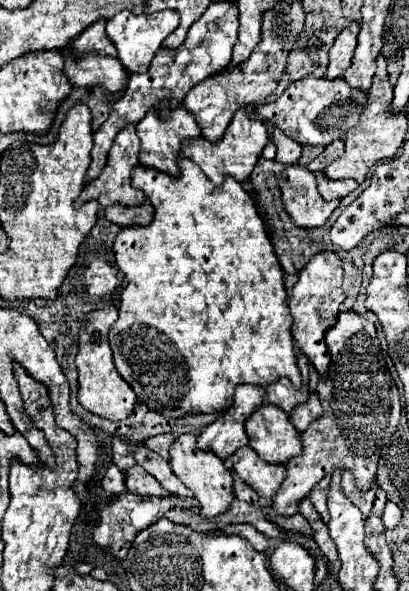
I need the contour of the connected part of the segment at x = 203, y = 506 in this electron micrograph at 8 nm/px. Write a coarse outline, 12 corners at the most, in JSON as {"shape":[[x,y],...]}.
{"shape":[[180,434],[170,466],[214,518],[230,508],[234,480],[212,452]]}

